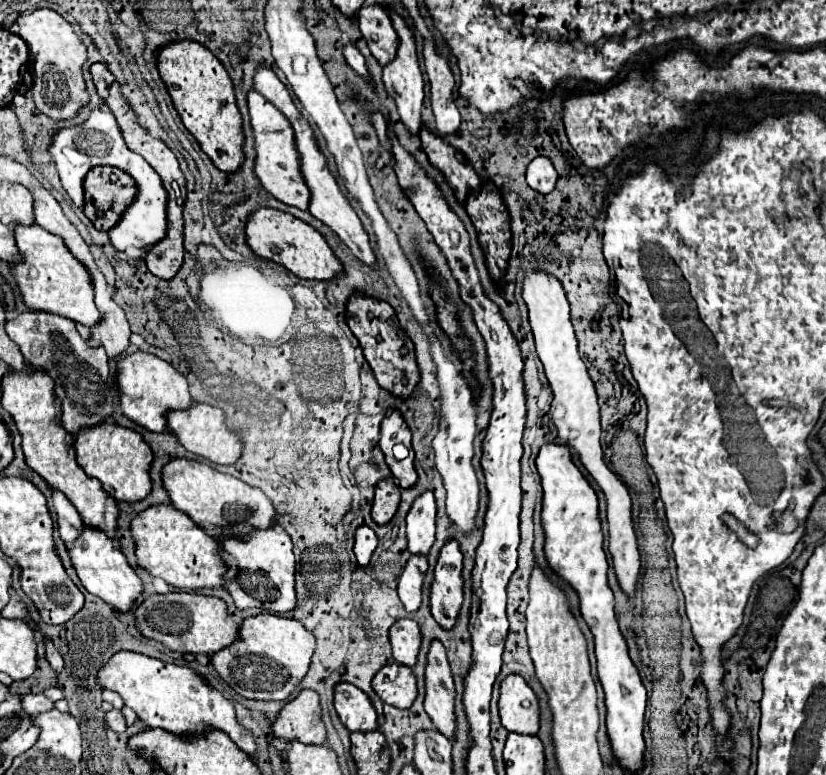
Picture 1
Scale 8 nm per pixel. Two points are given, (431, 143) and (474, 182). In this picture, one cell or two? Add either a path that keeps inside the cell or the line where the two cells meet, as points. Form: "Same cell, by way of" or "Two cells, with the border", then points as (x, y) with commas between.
Same cell, by way of (453, 161)

